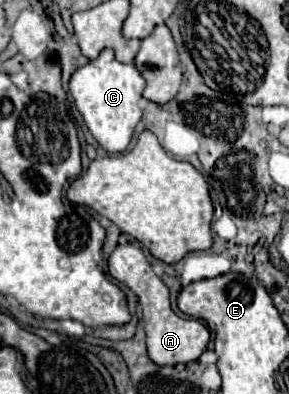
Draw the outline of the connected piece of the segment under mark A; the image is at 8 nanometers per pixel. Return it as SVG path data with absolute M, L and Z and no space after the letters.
M135 243L117 245L109 257L109 273L119 283L127 285L137 297L143 312L144 331L147 333L147 353L157 365L177 365L197 361L209 343L207 327L197 319L183 319L173 313L169 305L167 285L153 273L151 263L143 255L141 247Z

